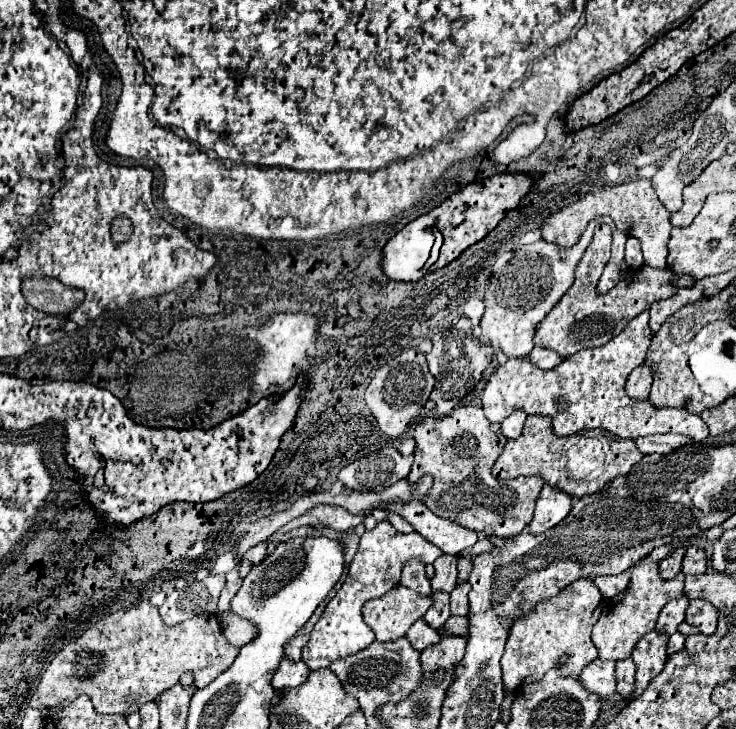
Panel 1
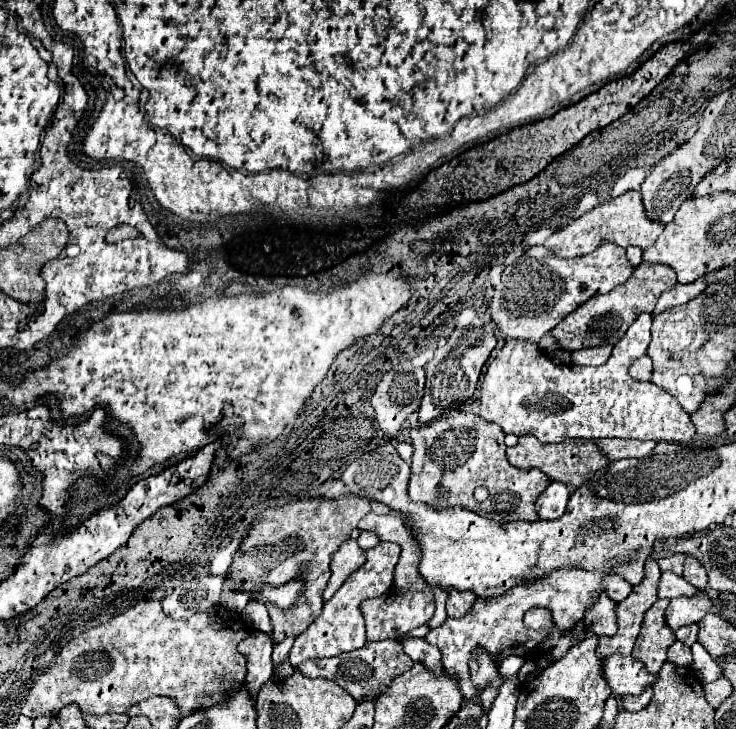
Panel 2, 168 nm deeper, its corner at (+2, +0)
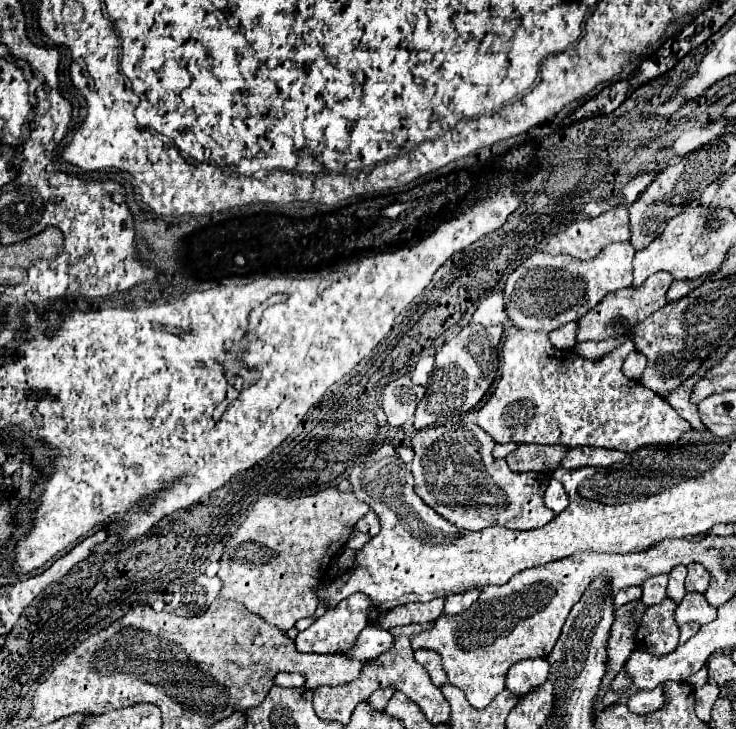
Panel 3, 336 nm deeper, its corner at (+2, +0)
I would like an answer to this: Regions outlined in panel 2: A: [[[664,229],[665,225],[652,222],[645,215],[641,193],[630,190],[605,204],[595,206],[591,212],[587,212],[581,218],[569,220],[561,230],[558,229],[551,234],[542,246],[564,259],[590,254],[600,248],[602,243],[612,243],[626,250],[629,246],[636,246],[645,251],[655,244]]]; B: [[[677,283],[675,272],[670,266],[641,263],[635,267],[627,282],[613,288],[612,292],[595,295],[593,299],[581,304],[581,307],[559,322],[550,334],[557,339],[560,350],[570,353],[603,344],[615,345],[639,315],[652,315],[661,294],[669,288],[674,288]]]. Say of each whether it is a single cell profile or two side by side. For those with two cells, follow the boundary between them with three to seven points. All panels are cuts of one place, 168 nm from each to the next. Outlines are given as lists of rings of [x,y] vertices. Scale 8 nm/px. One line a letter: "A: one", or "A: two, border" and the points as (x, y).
A: one
B: one

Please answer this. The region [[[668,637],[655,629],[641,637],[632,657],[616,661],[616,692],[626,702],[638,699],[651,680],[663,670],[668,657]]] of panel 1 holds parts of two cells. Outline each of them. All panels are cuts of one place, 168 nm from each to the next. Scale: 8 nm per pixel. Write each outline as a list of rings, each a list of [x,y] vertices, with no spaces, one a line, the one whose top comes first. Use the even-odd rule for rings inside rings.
[[[653,629],[641,637],[638,644],[635,645],[632,660],[636,667],[636,681],[631,697],[626,698],[627,703],[633,699],[638,699],[651,680],[663,670],[668,657],[667,644],[668,637],[658,634]]]
[[[632,657],[616,661],[615,664],[616,692],[623,699],[631,697],[636,681],[636,667]]]

